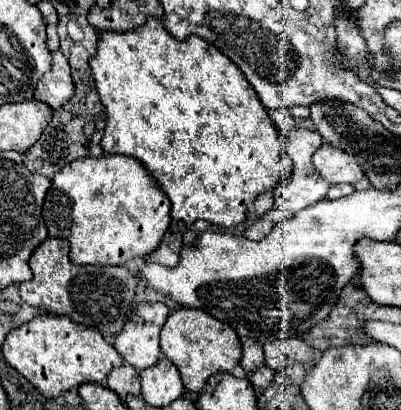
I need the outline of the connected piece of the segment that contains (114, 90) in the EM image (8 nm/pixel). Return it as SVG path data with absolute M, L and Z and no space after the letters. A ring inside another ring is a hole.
M148 18L142 26L128 30L128 32L112 32L112 30L100 32L98 44L96 44L96 54L94 54L94 58L90 58L88 64L92 70L92 78L96 82L96 92L100 96L100 102L104 104L104 112L106 112L106 128L104 128L104 138L100 142L100 146L108 154L128 154L128 156L134 156L136 160L140 160L148 168L148 172L158 180L160 188L166 192L166 196L172 204L174 220L182 220L190 226L198 218L202 218L206 222L218 224L218 226L234 228L244 220L248 206L254 202L254 198L260 192L274 190L274 186L278 186L278 182L282 182L286 176L290 176L292 162L290 162L290 156L286 154L282 136L278 134L274 122L266 114L266 108L258 102L254 88L246 82L246 78L242 78L238 66L234 66L234 62L230 62L230 58L226 58L216 46L212 46L204 38L190 36L180 42L174 36L170 36L170 32L164 28L160 18Z

